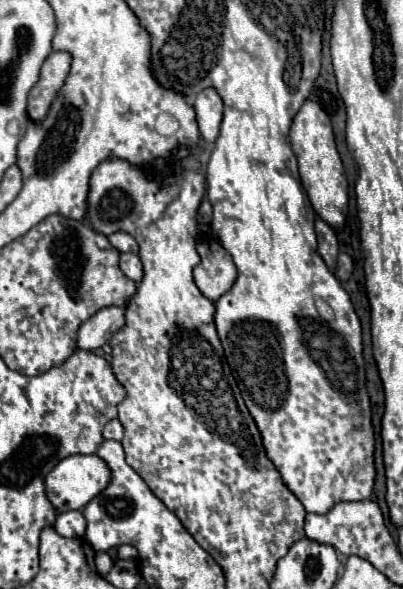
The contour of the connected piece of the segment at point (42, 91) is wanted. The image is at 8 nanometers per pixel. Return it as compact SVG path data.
M53 52L43 68L41 68L41 78L37 86L29 94L29 118L35 122L41 122L47 116L47 110L51 102L57 98L67 74L71 68L71 54L67 52Z

